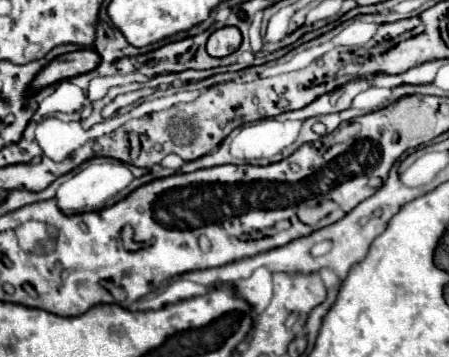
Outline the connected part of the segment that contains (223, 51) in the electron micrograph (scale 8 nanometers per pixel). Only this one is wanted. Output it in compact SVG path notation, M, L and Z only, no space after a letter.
M225 26L215 30L209 40L207 40L207 52L211 56L229 56L231 52L235 52L241 44L241 32L235 26Z

